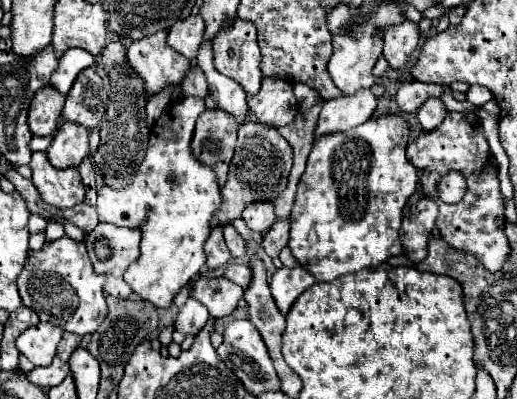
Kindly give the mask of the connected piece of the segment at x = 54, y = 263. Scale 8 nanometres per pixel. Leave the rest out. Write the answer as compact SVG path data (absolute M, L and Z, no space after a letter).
M64 236L28 256L28 264L18 276L18 290L22 304L32 308L42 322L50 322L62 330L86 336L94 334L108 316L108 306L102 292L104 282L106 276L94 274L84 244Z

